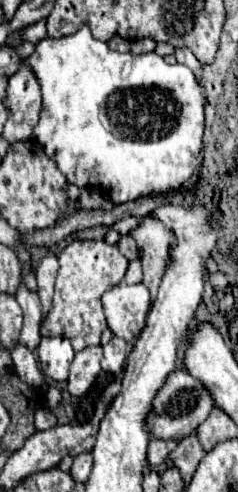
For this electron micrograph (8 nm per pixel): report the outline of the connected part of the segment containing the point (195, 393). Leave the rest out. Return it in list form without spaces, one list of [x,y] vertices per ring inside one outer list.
[[[178,369],[176,373],[172,373],[172,377],[168,377],[164,389],[160,389],[160,393],[156,395],[154,409],[148,417],[148,423],[152,425],[152,435],[158,439],[184,439],[196,433],[196,429],[206,421],[212,407],[214,407],[214,397],[204,387],[204,383],[192,377],[186,369]]]

